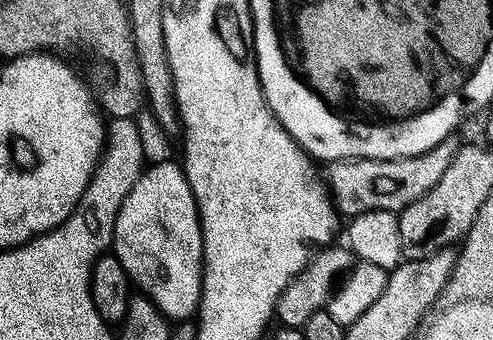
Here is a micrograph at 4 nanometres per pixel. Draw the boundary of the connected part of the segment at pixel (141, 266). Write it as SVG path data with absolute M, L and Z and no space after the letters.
M174 160L148 164L139 174L137 183L125 195L119 218L115 221L113 256L127 272L128 282L142 296L148 297L172 323L183 323L196 316L199 296L203 294L203 236L195 196L183 173L182 164Z

